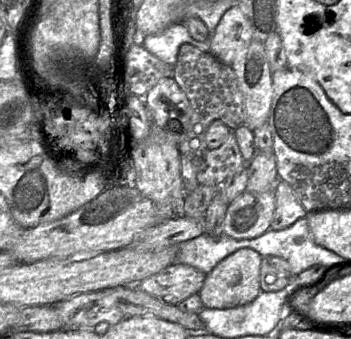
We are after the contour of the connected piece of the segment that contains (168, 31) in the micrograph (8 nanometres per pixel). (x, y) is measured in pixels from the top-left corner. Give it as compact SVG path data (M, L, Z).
M184 22L170 25L164 31L147 35L142 46L163 62L174 67L182 44L190 44L202 51L210 52L210 40L197 41L192 38Z

